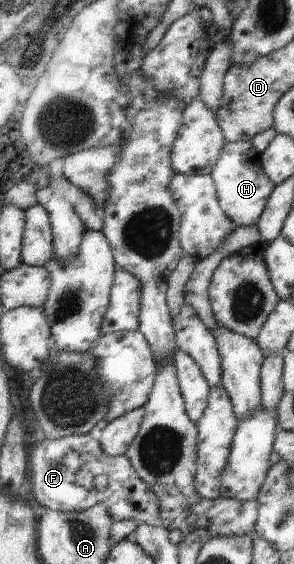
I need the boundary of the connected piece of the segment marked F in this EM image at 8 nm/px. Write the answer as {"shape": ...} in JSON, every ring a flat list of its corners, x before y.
{"shape":[[89,434,80,436,66,436,66,438,56,438,56,440,48,440,48,438,45,437,44,440,40,440,40,442,33,438,30,452,28,452,28,460,30,462,30,472,32,472,32,494,34,494,38,504,45,506,47,509,58,512,74,512,79,510,88,510,96,505,103,505,108,508,108,514,112,516,113,521,136,520,139,525,145,523,160,525,160,500,158,500,158,496,152,492,149,484,146,484,146,482,144,482,138,476,138,473,134,470,134,468,132,468,132,465,130,462,128,462,125,454,122,456,108,456,108,454,104,454,104,450,102,450,100,442,91,437]]}

